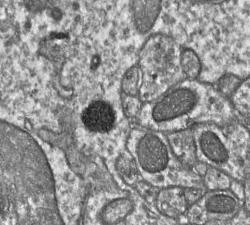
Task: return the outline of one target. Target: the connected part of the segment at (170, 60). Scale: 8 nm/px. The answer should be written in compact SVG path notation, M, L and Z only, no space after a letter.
M150 36L139 53L141 71L138 97L143 103L156 100L186 78L181 58L183 48L170 36Z

